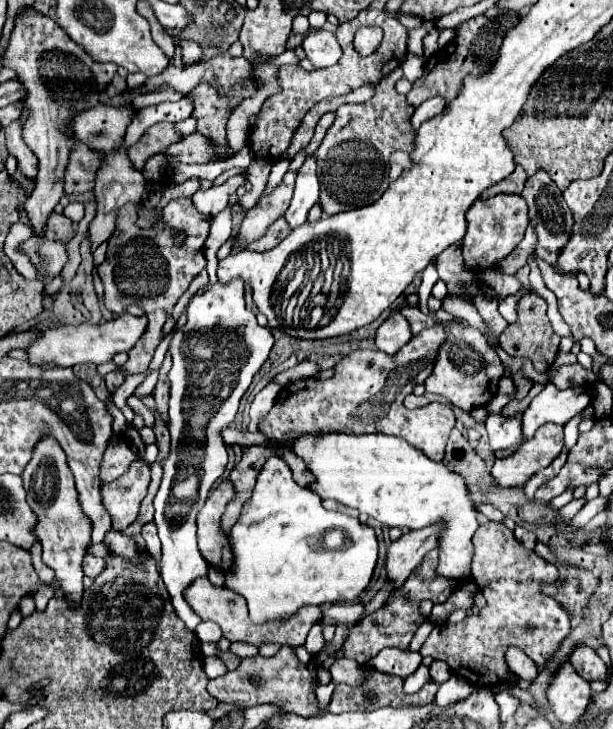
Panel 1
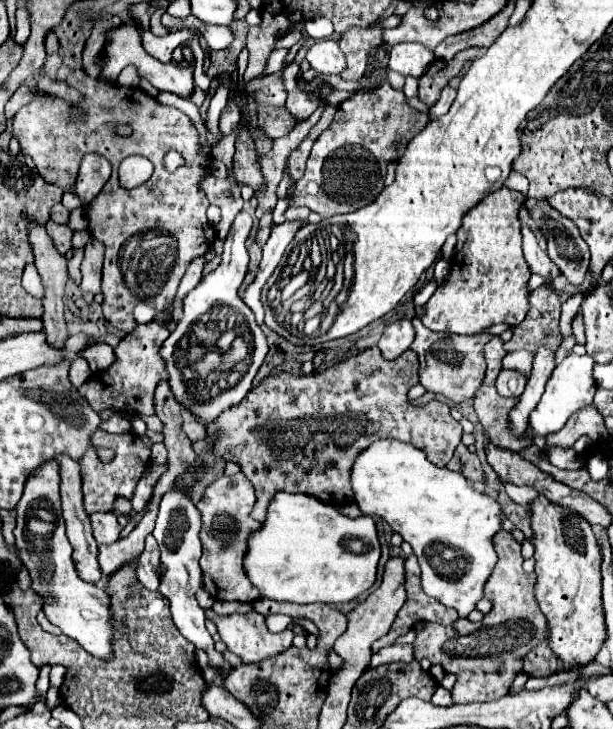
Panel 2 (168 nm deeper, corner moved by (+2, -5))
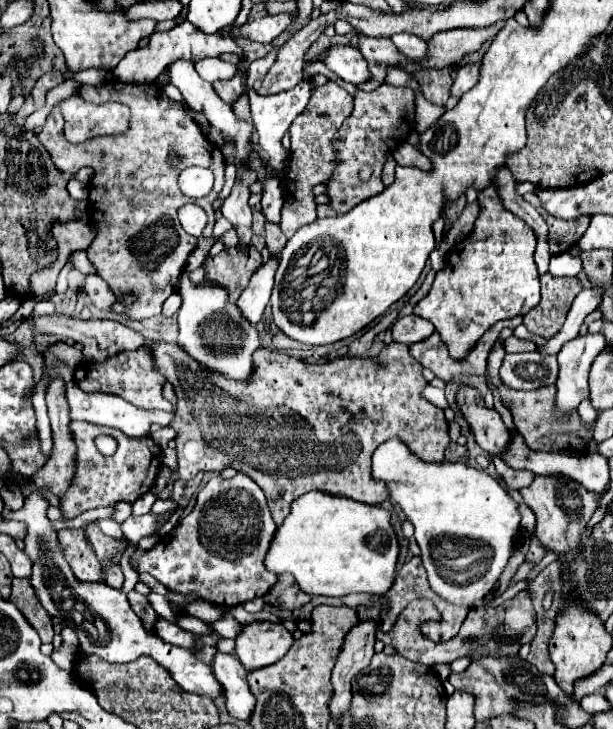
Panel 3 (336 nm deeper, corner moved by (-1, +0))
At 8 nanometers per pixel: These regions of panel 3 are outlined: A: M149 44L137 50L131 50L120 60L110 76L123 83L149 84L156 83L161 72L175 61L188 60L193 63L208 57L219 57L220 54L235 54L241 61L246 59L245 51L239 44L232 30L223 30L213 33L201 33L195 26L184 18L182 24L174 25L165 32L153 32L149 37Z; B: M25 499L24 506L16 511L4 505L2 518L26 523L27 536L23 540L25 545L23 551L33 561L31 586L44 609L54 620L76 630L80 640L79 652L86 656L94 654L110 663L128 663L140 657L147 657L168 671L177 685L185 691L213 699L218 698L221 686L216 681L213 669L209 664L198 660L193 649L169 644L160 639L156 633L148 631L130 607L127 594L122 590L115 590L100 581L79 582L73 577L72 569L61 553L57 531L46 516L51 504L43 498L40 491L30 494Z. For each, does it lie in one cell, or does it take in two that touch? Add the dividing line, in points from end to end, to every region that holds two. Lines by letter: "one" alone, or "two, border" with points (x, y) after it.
A: one
B: one

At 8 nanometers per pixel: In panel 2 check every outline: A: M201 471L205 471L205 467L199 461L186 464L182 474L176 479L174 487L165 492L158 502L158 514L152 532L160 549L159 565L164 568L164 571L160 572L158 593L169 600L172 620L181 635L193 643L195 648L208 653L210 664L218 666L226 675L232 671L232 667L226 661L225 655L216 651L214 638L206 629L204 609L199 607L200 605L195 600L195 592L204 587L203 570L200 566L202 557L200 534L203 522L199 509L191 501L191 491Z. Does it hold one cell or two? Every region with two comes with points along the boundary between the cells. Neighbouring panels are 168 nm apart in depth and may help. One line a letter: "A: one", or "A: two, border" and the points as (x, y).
A: one

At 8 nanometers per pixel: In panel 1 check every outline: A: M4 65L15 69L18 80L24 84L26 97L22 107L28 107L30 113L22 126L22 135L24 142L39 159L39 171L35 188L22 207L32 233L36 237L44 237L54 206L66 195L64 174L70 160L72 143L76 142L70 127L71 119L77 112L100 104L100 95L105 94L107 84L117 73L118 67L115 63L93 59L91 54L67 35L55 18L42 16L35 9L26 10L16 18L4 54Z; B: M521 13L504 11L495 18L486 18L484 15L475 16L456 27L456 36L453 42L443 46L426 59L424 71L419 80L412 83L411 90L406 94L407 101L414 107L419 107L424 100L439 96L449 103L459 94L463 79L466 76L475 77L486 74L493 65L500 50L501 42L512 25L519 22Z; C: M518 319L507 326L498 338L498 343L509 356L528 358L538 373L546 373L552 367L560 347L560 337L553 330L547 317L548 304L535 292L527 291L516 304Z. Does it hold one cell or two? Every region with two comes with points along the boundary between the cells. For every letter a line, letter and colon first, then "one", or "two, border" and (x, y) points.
A: one
B: one
C: one

